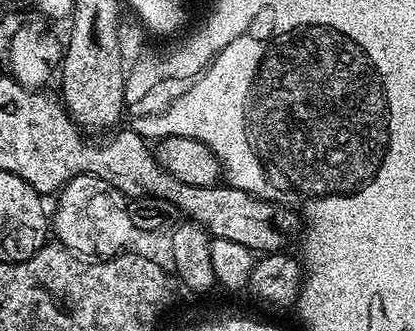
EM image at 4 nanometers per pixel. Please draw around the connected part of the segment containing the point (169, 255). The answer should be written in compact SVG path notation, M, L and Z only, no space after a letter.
M78 175L58 192L57 207L51 215L51 227L62 246L84 258L106 261L120 254L141 256L156 262L162 268L172 270L175 265L173 241L168 232L141 230L133 225L130 210L123 196L103 178Z

